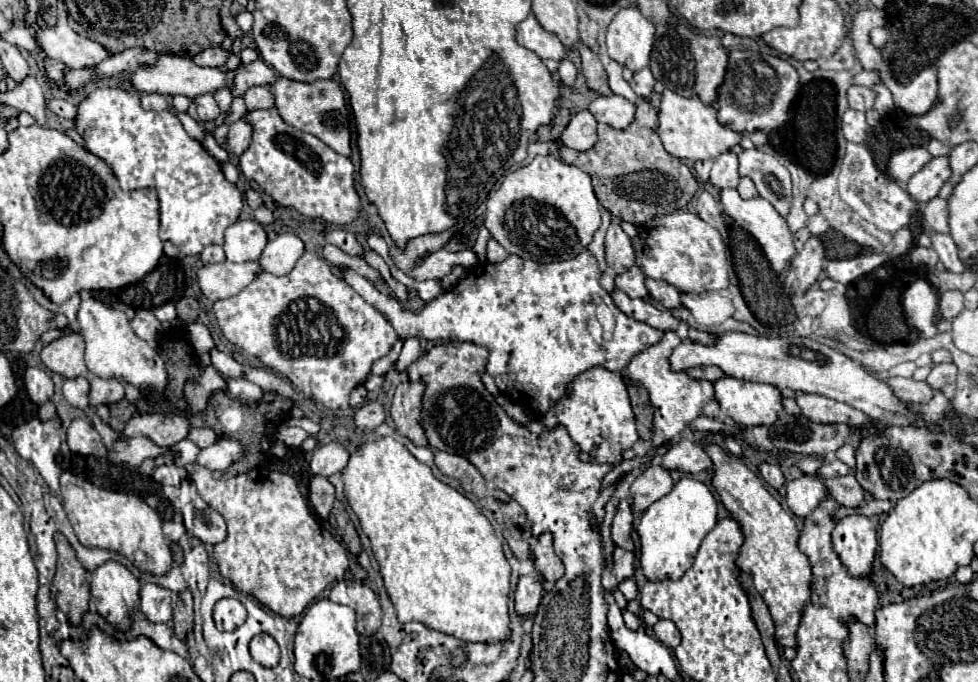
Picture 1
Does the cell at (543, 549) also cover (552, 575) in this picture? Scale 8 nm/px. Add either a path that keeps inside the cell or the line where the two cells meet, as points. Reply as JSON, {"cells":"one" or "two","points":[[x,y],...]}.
{"cells":"one","points":[[550,556]]}

